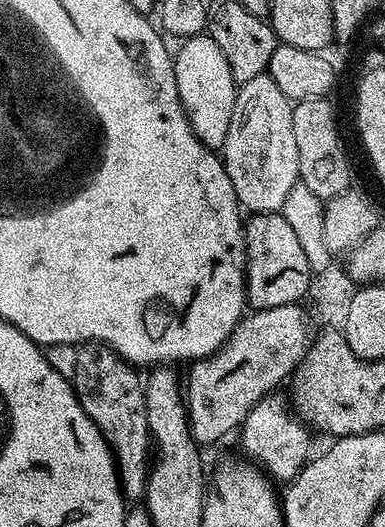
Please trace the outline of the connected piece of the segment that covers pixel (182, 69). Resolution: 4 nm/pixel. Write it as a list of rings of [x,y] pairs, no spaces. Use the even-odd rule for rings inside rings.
[[[207,33],[183,39],[179,46],[180,51],[175,51],[172,67],[174,68],[174,80],[178,84],[178,94],[184,105],[184,111],[188,113],[192,131],[202,140],[202,144],[206,144],[210,150],[219,151],[224,145],[226,134],[229,131],[238,83],[230,72],[230,64],[226,64],[226,56],[222,56],[222,48],[218,48],[218,44],[214,44],[214,40],[208,37]]]

